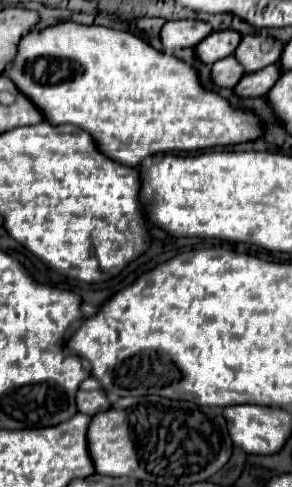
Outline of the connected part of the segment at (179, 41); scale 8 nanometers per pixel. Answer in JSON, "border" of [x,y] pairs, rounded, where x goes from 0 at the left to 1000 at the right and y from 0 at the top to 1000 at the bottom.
{"border":[[[596,41],[568,45],[548,78],[575,103],[596,103],[596,99],[678,94],[719,66],[726,53],[705,41]]]}

